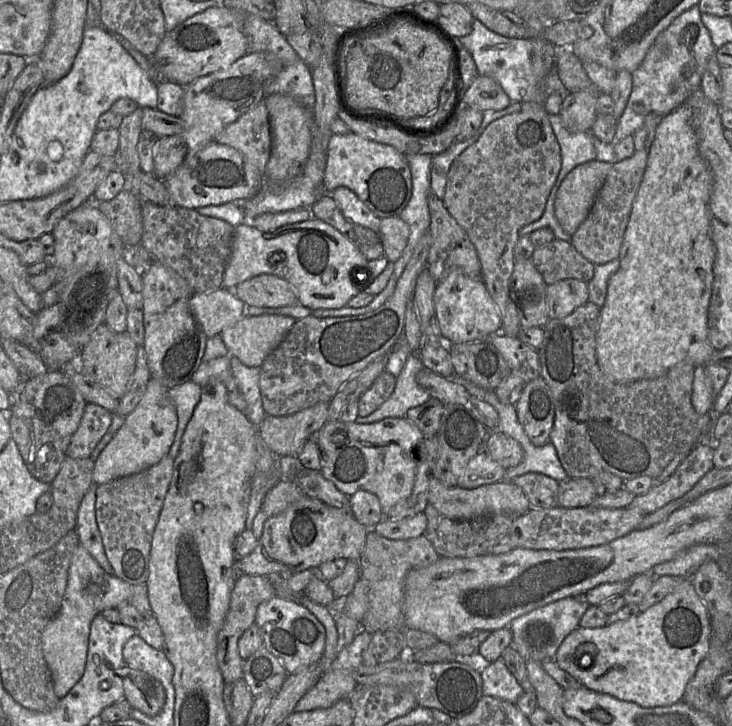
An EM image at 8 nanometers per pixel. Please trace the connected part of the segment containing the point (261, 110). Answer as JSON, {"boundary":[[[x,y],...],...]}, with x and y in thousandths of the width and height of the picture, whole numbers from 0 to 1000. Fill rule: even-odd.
{"boundary":[[[362,135],[310,172],[292,194],[325,207],[352,238],[362,244],[362,231],[372,202]]]}

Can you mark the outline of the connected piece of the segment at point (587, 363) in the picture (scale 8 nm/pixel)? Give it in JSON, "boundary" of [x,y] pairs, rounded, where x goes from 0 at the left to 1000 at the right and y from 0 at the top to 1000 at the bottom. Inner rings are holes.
{"boundary":[[[802,415],[780,433],[750,439],[742,450],[743,466],[734,481],[739,518],[753,536],[758,555],[757,587],[751,607],[777,658],[803,658],[833,650],[851,663],[872,656],[900,657],[929,624],[943,624],[973,590],[973,573],[954,570],[944,554],[949,504],[930,499],[895,522],[844,528],[821,510],[814,490],[814,460],[821,424]]]}

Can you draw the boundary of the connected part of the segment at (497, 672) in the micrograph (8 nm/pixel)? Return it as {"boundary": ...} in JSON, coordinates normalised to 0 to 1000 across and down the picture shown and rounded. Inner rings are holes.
{"boundary":[[[686,908],[672,913],[660,912],[653,924],[657,928],[661,957],[705,970],[716,950]]]}

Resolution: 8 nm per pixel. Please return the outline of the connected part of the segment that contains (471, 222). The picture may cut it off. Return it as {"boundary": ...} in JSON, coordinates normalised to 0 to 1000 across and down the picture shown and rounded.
{"boundary":[[[710,140],[712,152],[671,168],[656,189],[619,222],[611,241],[604,275],[613,295],[635,317],[649,339],[657,364],[657,383],[686,439],[691,463],[705,466],[712,452],[706,424],[695,405],[695,387],[702,372],[702,342],[709,317],[735,303],[766,233],[765,201],[739,140]]]}

